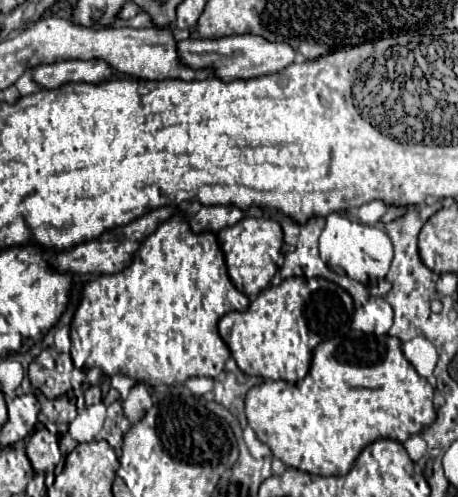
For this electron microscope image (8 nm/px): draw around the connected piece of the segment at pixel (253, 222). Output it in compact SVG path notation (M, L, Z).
M242 217L236 225L230 225L218 233L218 241L228 265L228 275L238 291L244 295L258 295L270 285L272 277L278 273L278 261L282 257L282 235L280 223L264 217Z

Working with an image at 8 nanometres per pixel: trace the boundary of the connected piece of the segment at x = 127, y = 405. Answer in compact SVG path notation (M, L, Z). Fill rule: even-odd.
M136 383L132 387L128 399L122 403L122 407L124 407L124 415L130 419L130 423L136 423L138 419L142 419L142 415L152 407L152 399L150 399L146 385Z

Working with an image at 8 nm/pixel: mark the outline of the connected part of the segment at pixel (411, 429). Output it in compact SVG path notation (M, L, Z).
M356 335L354 339L352 337L336 337L336 339L328 339L328 341L322 341L316 349L314 349L314 357L312 357L312 367L310 367L310 373L308 377L302 379L302 381L296 381L296 383L286 383L286 381L264 381L262 385L256 385L248 391L246 395L246 417L248 417L248 425L254 429L256 437L266 443L270 449L272 449L272 455L278 457L284 465L288 467L294 467L294 469L300 469L300 471L306 471L306 473L312 473L312 475L320 476L343 476L350 471L352 463L356 461L356 457L360 455L360 451L376 441L376 439L394 439L394 441L406 441L410 435L422 431L424 427L428 427L434 419L436 419L436 411L434 411L434 405L432 405L432 399L434 399L434 389L432 385L420 377L416 373L416 369L404 359L402 351L400 351L400 341L396 337L382 337L382 339L374 339L372 335Z

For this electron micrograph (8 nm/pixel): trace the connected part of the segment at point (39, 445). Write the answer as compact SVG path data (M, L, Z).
M46 427L34 431L34 435L26 445L26 455L36 473L52 473L58 461L62 459L58 437L52 435Z

